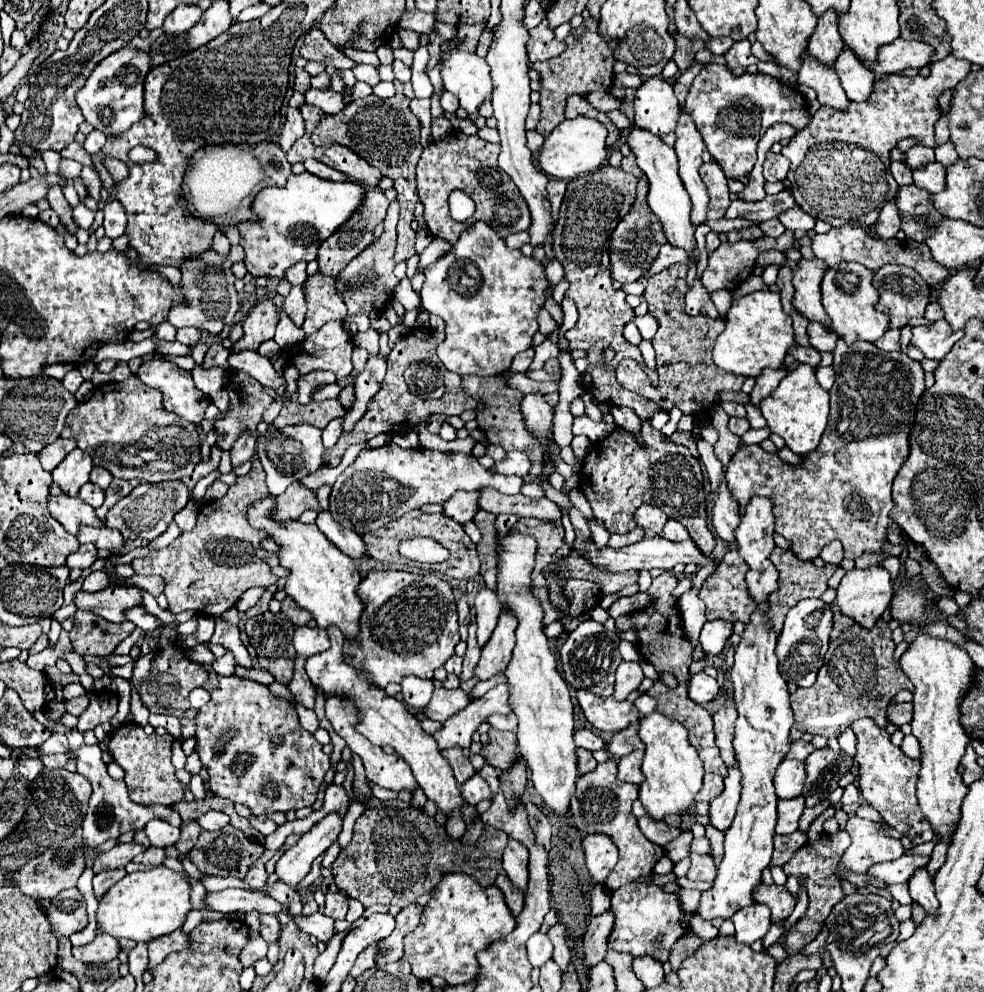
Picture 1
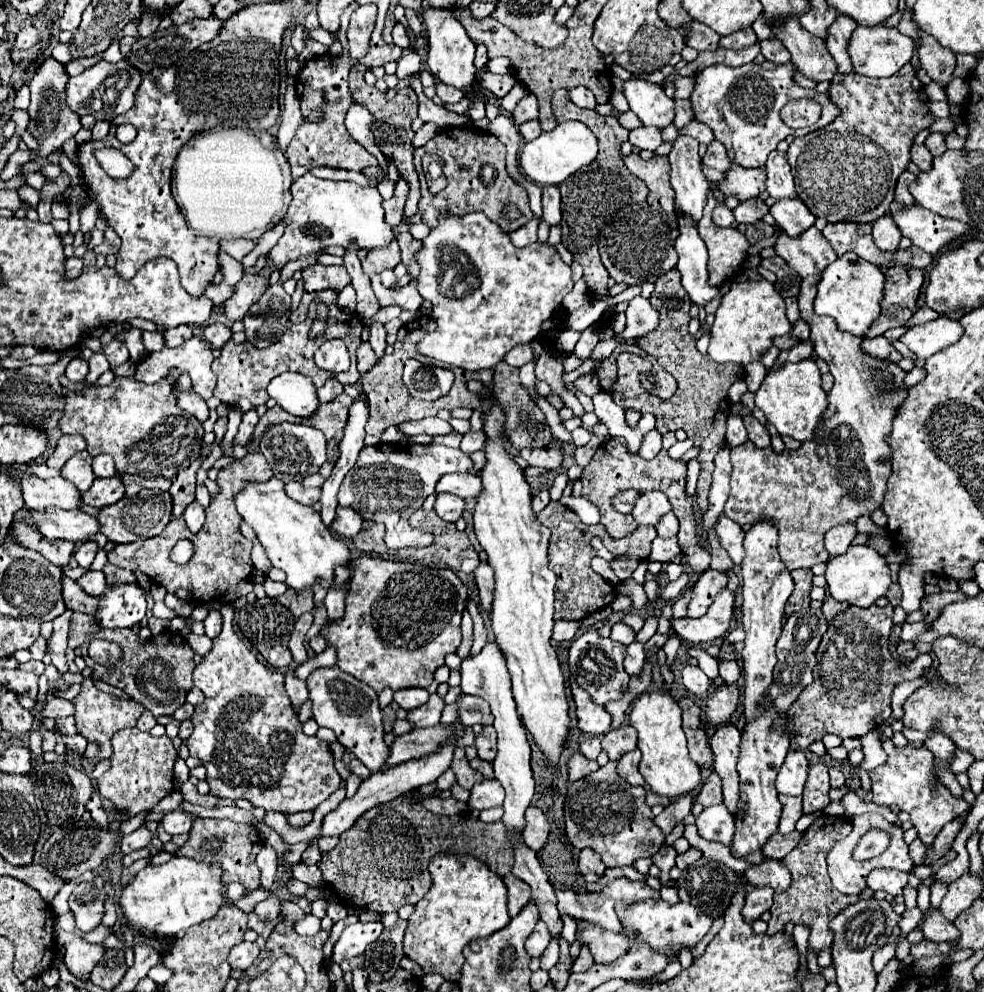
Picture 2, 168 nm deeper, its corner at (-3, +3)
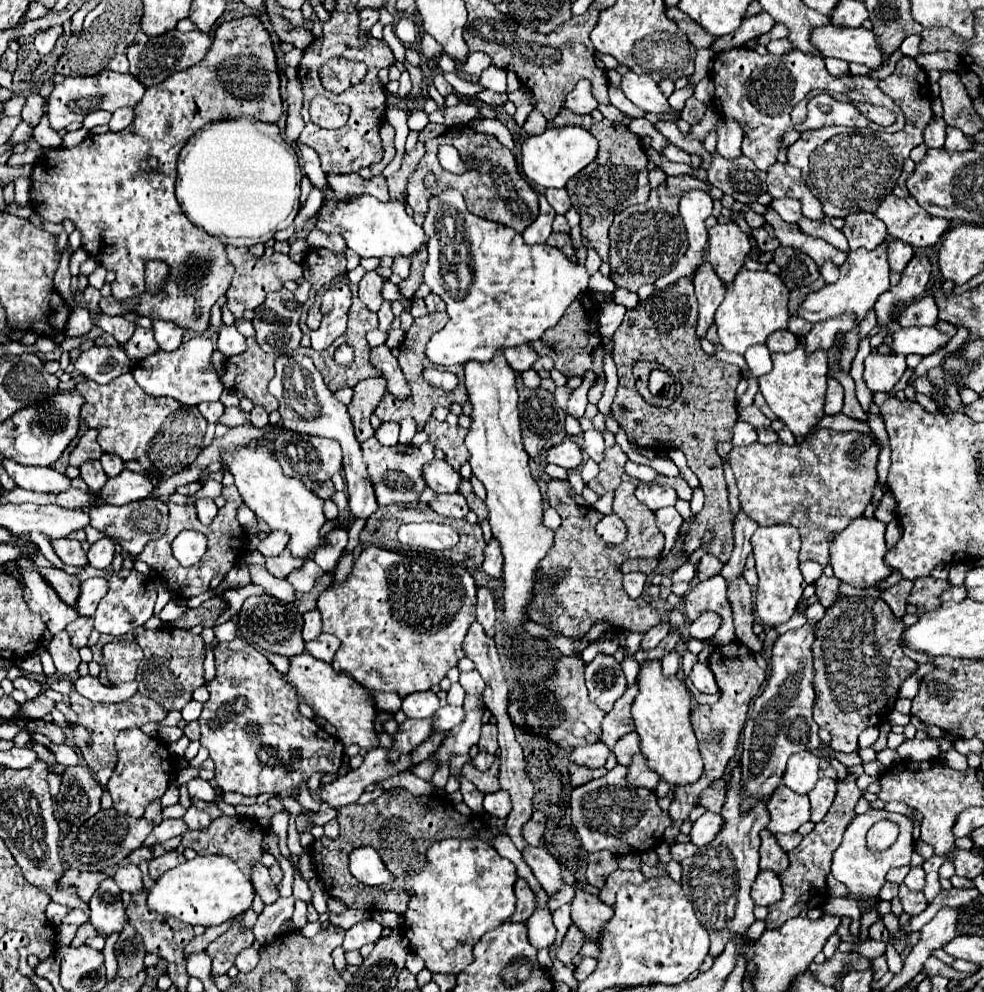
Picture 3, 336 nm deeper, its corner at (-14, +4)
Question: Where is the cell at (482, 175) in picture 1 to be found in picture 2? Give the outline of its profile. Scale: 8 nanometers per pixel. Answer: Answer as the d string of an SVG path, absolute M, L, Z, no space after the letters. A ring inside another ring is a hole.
M476 127L442 129L432 141L418 147L414 151L414 165L416 165L416 173L420 177L420 187L422 187L420 189L422 197L418 203L418 213L422 215L422 221L428 227L436 227L438 211L448 209L454 215L466 215L466 213L480 211L490 221L494 221L504 233L512 233L518 227L526 225L534 217L534 213L530 211L526 189L516 185L512 181L512 177L506 173L504 157L506 157L506 147L498 141L498 137L494 137L488 131L476 129ZM424 153L434 153L444 163L442 175L448 179L448 185L438 195L428 193L426 177L424 177L424 171L420 165L420 157Z

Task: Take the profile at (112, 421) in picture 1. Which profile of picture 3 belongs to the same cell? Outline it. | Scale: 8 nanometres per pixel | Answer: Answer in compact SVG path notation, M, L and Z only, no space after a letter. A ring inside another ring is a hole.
M131 372L117 376L109 384L97 384L97 382L83 382L77 384L77 392L83 394L85 404L81 406L81 420L87 428L95 428L99 432L97 442L103 452L111 452L121 456L125 462L137 460L145 470L161 474L163 478L173 476L181 470L185 470L189 464L193 464L203 448L203 438L207 432L207 420L199 414L197 406L185 406L175 398L155 398L141 390L133 378Z

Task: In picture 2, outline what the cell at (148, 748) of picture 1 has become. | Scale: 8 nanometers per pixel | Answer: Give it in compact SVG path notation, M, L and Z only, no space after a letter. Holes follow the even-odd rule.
M136 727L120 729L112 735L112 749L114 751L110 757L110 769L96 781L96 789L118 811L134 817L144 809L152 809L160 799L174 791L172 767L178 755L168 735L152 737L150 733L144 733Z

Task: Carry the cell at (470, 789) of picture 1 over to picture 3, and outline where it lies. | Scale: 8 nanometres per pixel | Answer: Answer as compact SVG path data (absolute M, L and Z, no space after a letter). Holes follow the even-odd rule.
M497 790L493 794L485 794L485 810L493 816L505 818L511 812L511 802L509 794L505 790Z

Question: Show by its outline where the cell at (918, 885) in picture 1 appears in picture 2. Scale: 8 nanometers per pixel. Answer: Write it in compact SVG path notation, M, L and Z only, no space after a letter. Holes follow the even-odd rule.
M938 909L928 913L922 931L924 931L924 939L934 941L934 943L956 943L960 939L960 931L952 923L948 923L938 913Z

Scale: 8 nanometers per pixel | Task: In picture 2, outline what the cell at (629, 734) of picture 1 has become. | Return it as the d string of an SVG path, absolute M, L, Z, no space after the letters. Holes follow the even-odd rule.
M624 723L620 729L612 729L602 737L602 747L612 761L618 761L624 753L636 749L636 729Z

